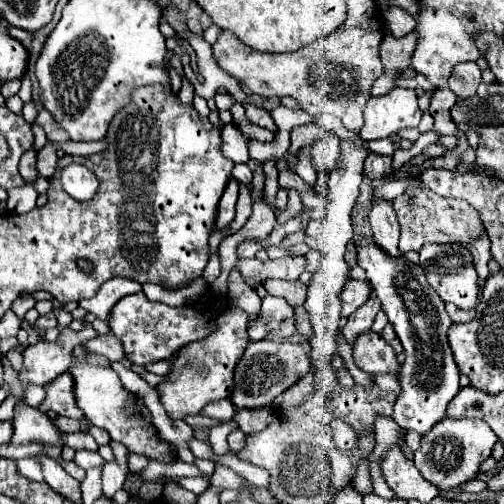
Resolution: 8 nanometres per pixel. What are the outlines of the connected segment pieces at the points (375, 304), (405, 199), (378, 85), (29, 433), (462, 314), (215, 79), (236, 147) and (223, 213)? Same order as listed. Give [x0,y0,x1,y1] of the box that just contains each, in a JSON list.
[[342,295,380,345],[392,173,484,251],[372,33,418,97],[8,399,64,447],[446,303,474,323],[190,35,255,105],[222,123,250,164],[216,179,238,229]]

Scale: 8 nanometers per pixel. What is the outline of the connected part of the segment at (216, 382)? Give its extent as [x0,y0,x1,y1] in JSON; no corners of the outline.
[155,307,250,419]

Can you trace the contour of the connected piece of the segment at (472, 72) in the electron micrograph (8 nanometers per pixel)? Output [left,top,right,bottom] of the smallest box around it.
[448,63,480,97]

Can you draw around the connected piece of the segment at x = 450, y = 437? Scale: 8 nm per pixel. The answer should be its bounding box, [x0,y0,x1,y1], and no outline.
[414,417,496,491]

